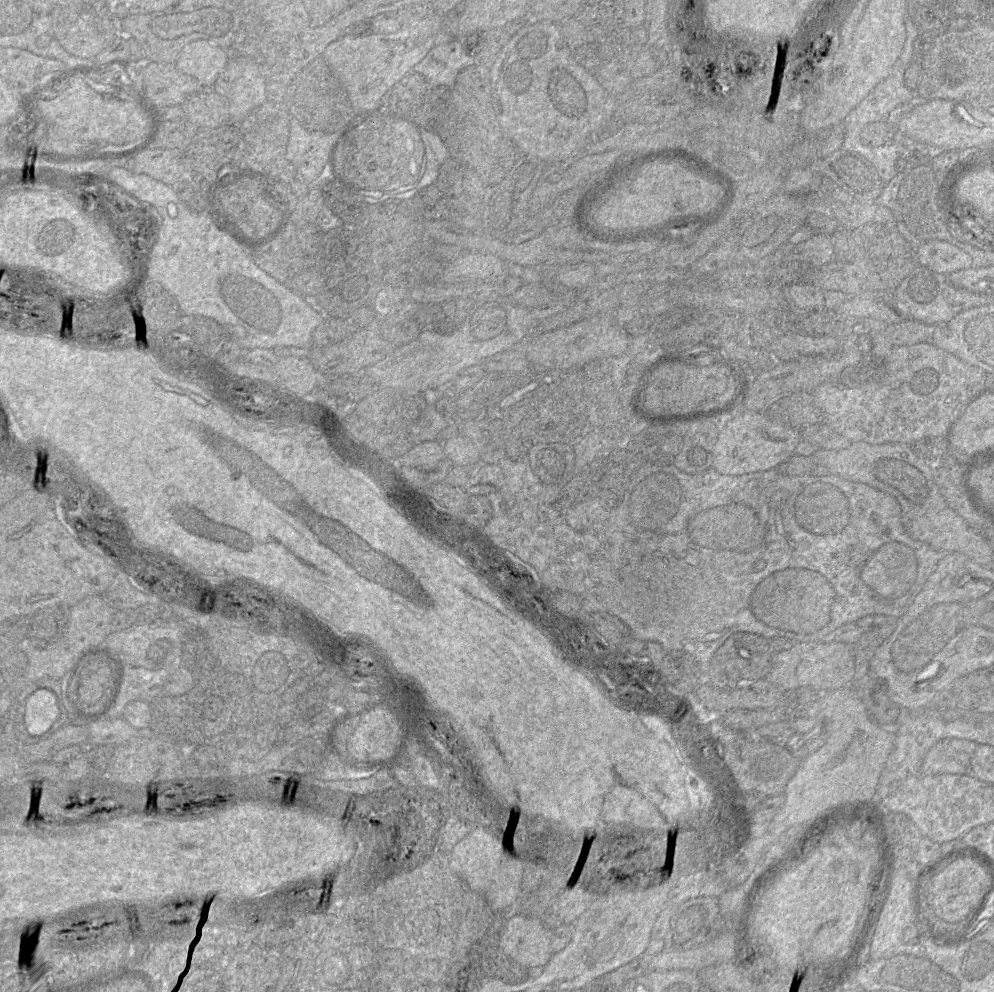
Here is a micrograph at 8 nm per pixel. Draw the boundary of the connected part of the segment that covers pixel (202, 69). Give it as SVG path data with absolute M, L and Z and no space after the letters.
M198 39L182 48L175 66L184 74L196 78L204 88L212 88L228 60L221 47L209 40Z

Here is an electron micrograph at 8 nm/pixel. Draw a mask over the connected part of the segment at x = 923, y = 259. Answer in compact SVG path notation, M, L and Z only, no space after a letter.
M942 240L922 242L915 251L914 258L918 265L944 275L968 269L972 265L969 254Z

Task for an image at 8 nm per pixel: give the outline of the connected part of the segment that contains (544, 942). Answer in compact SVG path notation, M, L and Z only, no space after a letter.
M518 914L506 921L500 949L527 970L544 967L551 959L551 931L537 917Z

